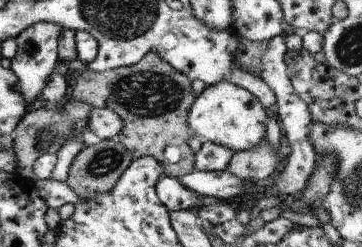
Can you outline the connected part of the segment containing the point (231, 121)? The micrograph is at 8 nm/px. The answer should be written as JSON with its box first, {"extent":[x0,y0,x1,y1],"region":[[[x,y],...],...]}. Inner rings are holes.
{"extent":[188,80,267,154],"region":[[[227,80],[208,86],[195,98],[188,117],[189,128],[202,141],[227,146],[233,154],[251,150],[265,140],[267,115],[264,107],[251,92]]]}

